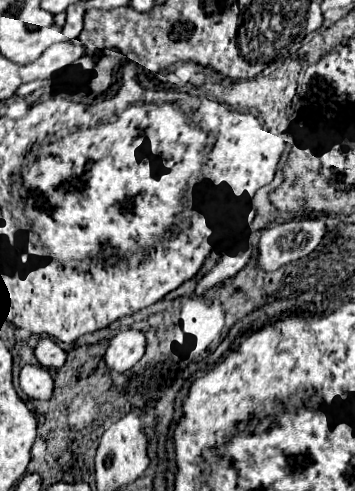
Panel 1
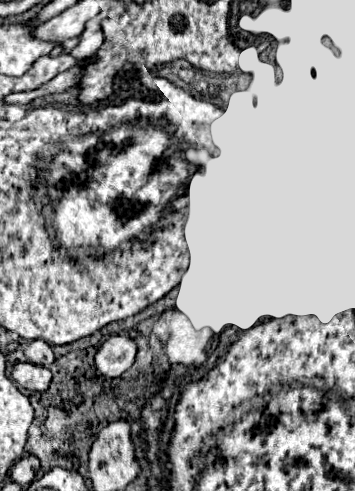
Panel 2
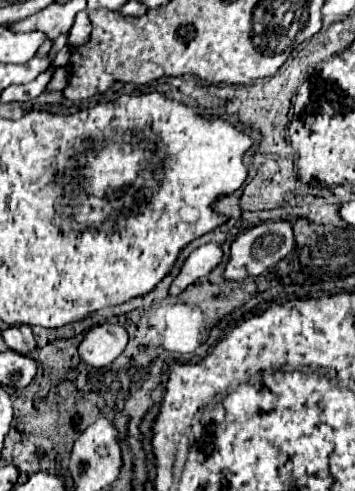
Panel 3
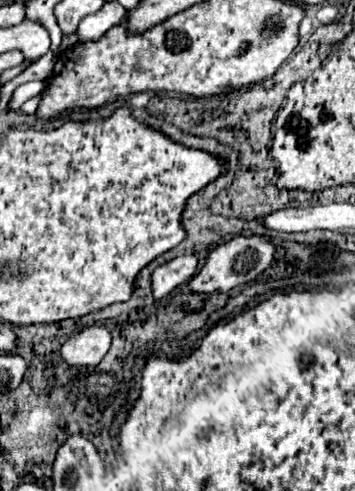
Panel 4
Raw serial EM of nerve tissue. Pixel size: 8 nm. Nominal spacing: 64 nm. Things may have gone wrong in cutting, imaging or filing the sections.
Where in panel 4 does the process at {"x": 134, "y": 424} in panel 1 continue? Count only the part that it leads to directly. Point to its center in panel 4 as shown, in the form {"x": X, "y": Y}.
{"x": 78, "y": 472}

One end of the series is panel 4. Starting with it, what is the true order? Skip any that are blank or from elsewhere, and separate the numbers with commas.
4, 3, 2, 1

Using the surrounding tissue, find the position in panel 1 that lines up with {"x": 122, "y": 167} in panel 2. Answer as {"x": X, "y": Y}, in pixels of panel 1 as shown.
{"x": 120, "y": 161}

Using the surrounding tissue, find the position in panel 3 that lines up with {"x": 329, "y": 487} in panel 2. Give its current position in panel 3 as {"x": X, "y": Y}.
{"x": 323, "y": 483}

